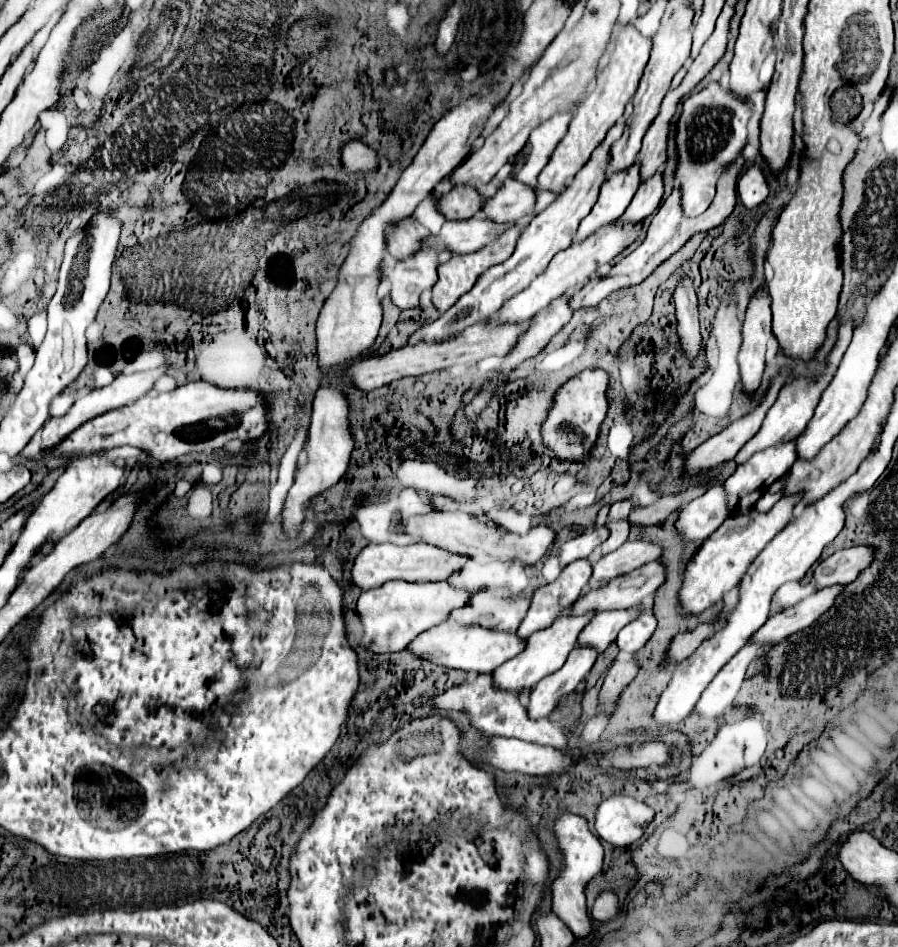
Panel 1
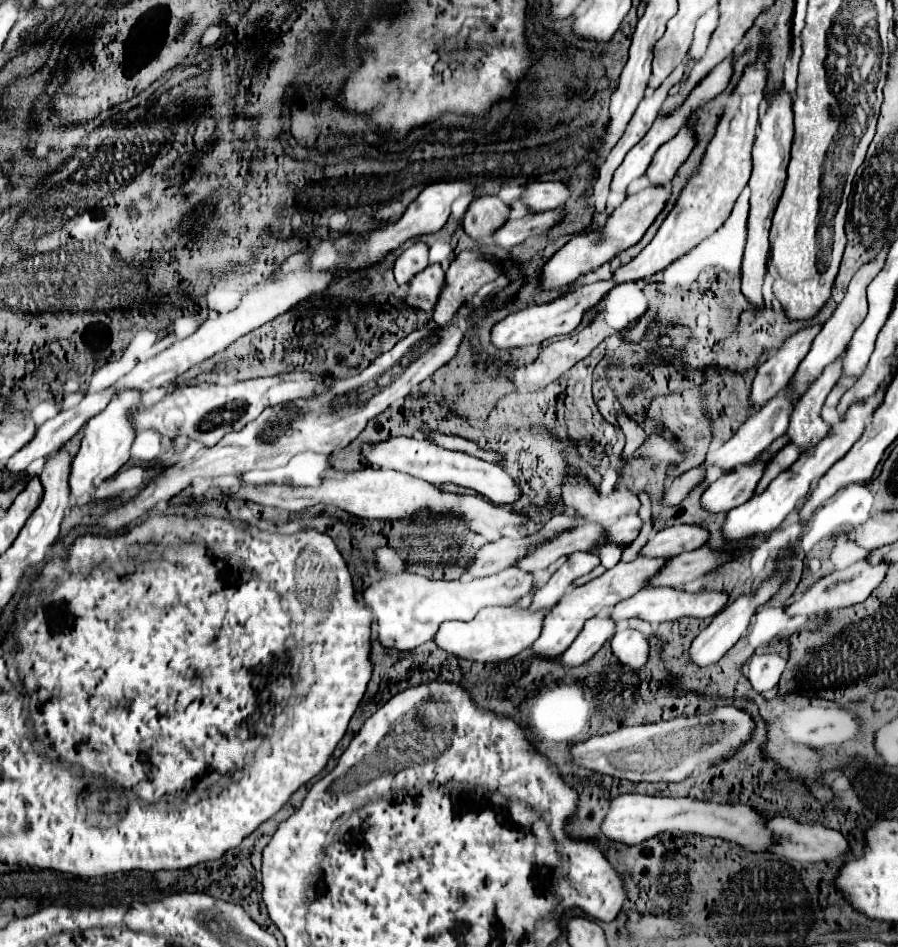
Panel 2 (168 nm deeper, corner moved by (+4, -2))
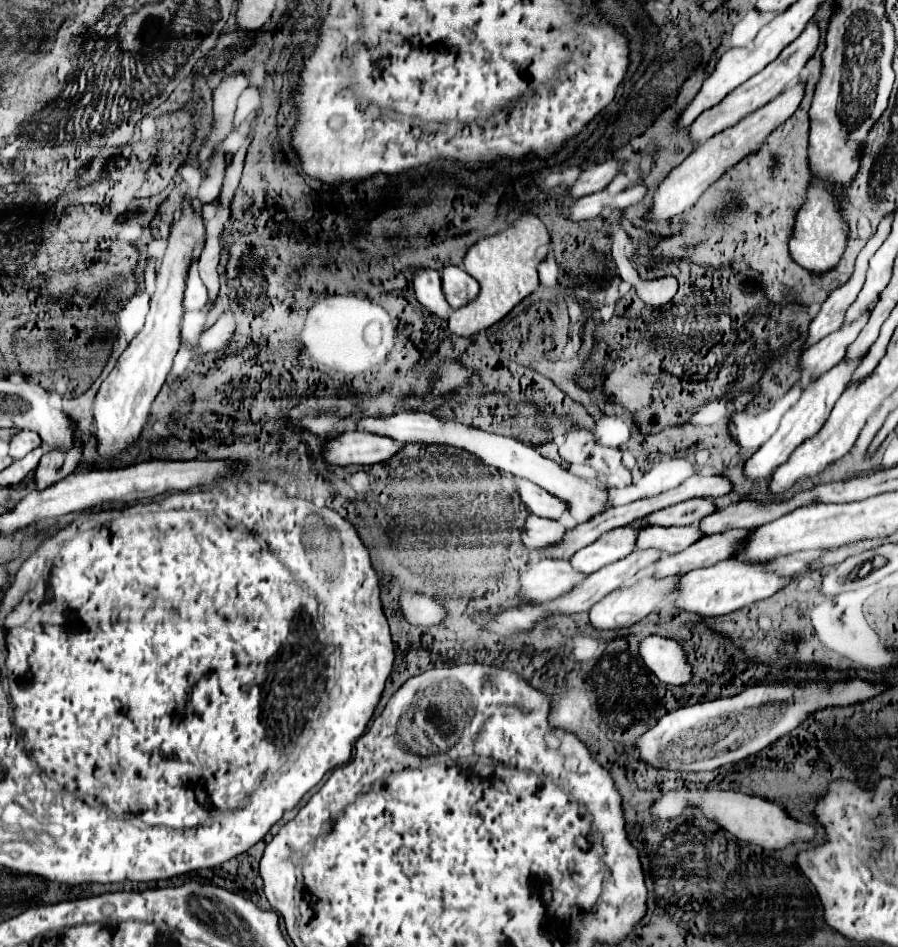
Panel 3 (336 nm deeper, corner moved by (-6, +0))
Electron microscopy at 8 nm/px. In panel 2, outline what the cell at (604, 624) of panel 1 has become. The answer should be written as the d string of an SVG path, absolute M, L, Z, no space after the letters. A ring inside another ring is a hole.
M647 587L639 593L635 593L633 597L621 601L615 605L613 609L613 619L617 623L623 623L629 617L639 617L645 619L653 625L659 625L663 621L675 621L681 617L697 617L697 619L707 619L713 617L715 613L723 611L725 605L729 603L729 595L725 591L683 591L683 589L675 589L675 587Z

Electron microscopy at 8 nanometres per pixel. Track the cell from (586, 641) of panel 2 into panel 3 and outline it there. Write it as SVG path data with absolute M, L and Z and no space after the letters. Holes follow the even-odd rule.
M645 575L633 587L629 587L625 591L609 593L599 603L595 603L589 611L593 627L601 633L601 631L611 631L611 629L625 629L625 627L639 623L641 619L645 619L655 609L655 605L659 601L663 601L665 597L671 595L671 585L675 585L675 581L679 581L679 577L667 577L667 581L655 581L651 575Z

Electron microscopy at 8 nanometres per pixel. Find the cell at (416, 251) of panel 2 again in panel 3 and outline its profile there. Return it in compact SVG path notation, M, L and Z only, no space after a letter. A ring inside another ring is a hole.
M415 267L413 269L413 289L417 295L417 301L433 315L447 319L447 313L451 307L447 307L447 301L441 291L441 279L439 271L431 267Z

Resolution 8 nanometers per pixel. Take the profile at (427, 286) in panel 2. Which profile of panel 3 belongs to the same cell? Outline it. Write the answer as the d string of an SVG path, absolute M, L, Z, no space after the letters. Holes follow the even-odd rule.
M447 265L441 271L441 289L447 303L453 309L459 309L467 305L471 299L475 299L475 293L479 293L479 283L471 275L467 275L463 269Z

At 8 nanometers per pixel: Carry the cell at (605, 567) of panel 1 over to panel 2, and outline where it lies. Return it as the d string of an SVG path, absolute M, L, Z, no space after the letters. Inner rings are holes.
M675 525L669 529L661 529L653 535L643 547L641 555L649 557L673 557L685 551L699 549L709 541L709 531L699 525Z

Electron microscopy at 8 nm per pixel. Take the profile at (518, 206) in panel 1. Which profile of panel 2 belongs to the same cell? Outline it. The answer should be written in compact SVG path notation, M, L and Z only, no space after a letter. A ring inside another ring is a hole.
M549 181L549 183L531 183L525 187L521 201L529 205L533 211L549 211L561 207L571 195L571 187L563 181Z

